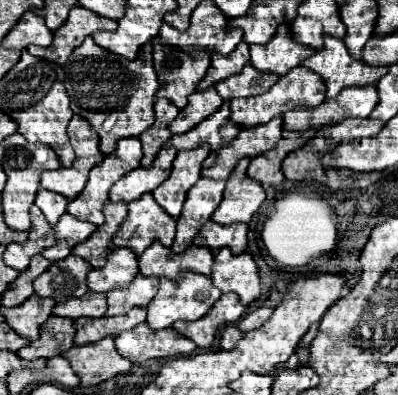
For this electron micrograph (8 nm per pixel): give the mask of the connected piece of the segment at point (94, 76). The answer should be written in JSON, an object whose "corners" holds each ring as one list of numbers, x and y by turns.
{"corners":[[86,37,80,47,76,47,64,65,66,79,64,87,70,97,72,111,84,117,92,129,98,133,100,151,110,155,116,149,118,139,138,137,144,129,154,123,154,93,158,89,158,79,152,69,150,51,142,51,142,57,130,61,116,57,96,45,92,37]]}

